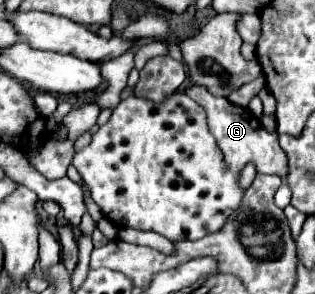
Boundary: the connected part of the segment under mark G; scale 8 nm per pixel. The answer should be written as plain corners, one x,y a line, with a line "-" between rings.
190,86
184,92
206,110
208,128
210,128
212,136
216,138
216,144
222,150
226,164
232,170
240,172
246,164
252,162
256,166
256,172
260,172
260,174
286,176
288,164
286,164
286,154
278,144
278,134
276,132
266,132
260,126
260,120
250,114
250,110
234,106
232,102
228,102
222,96
212,96
206,88
200,88
200,86

